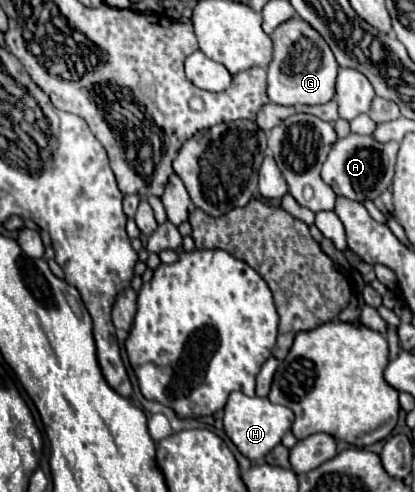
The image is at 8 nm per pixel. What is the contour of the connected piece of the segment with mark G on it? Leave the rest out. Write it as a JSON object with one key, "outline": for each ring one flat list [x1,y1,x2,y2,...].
{"outline":[[301,17,281,23,273,33,273,61,267,67,267,95,279,105,323,105,335,97,339,65,325,39]]}

